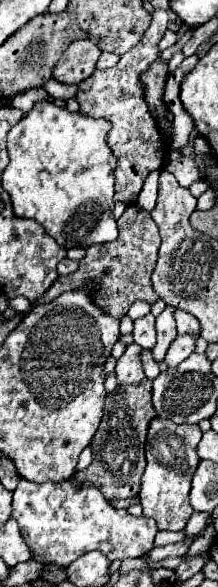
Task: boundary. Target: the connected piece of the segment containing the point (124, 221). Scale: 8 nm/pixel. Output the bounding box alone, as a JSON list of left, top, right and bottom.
[31,205,161,319]

